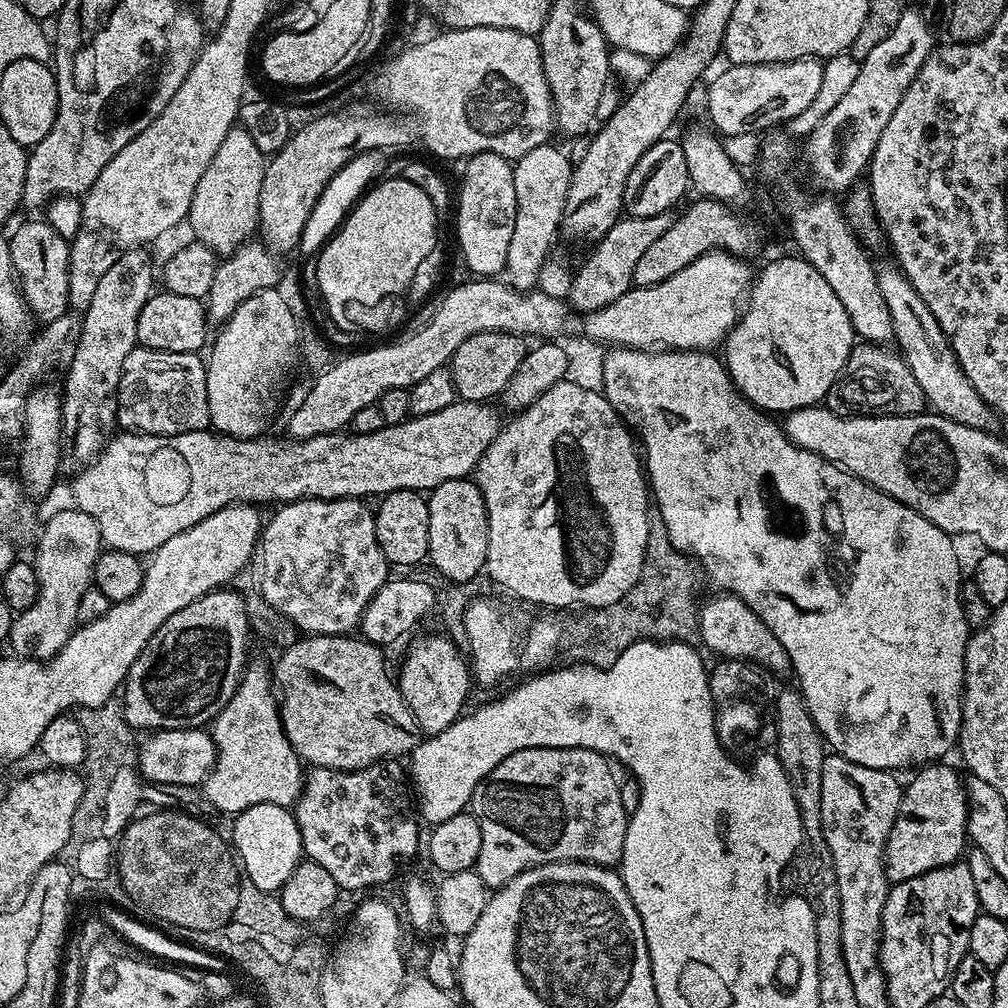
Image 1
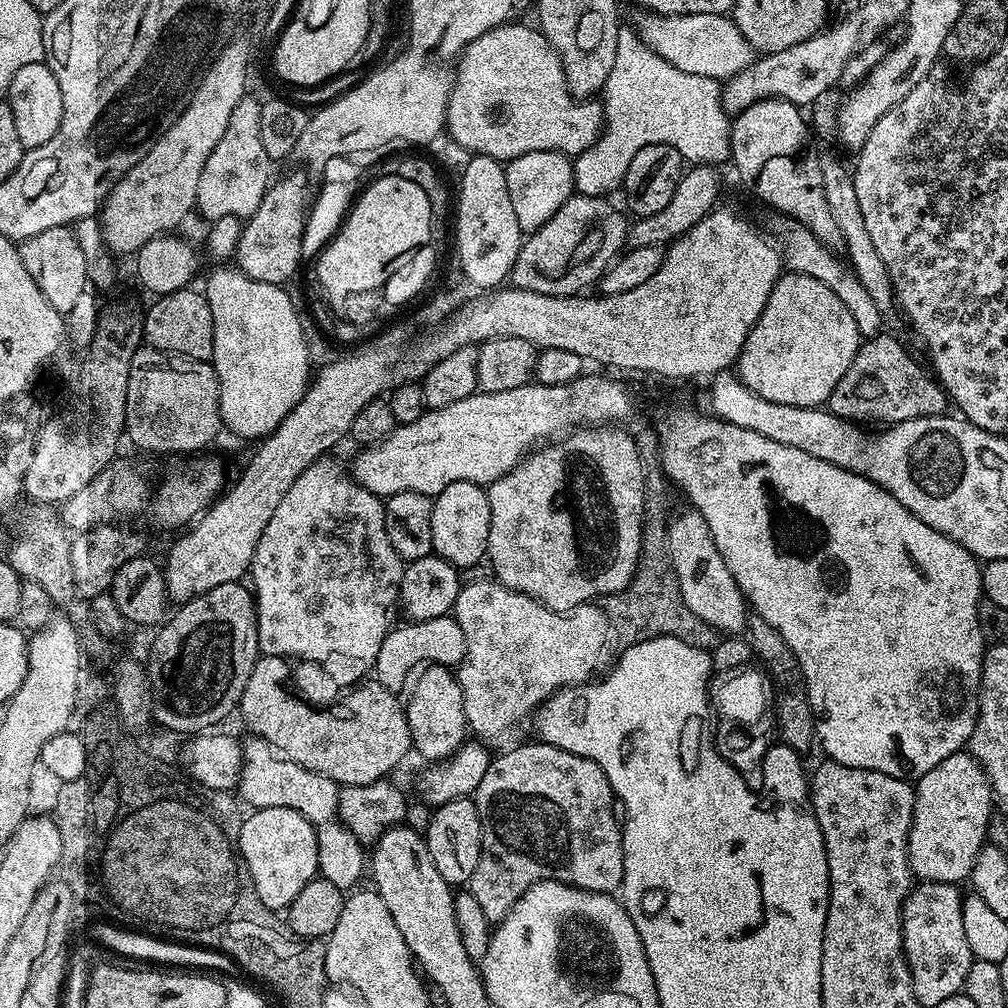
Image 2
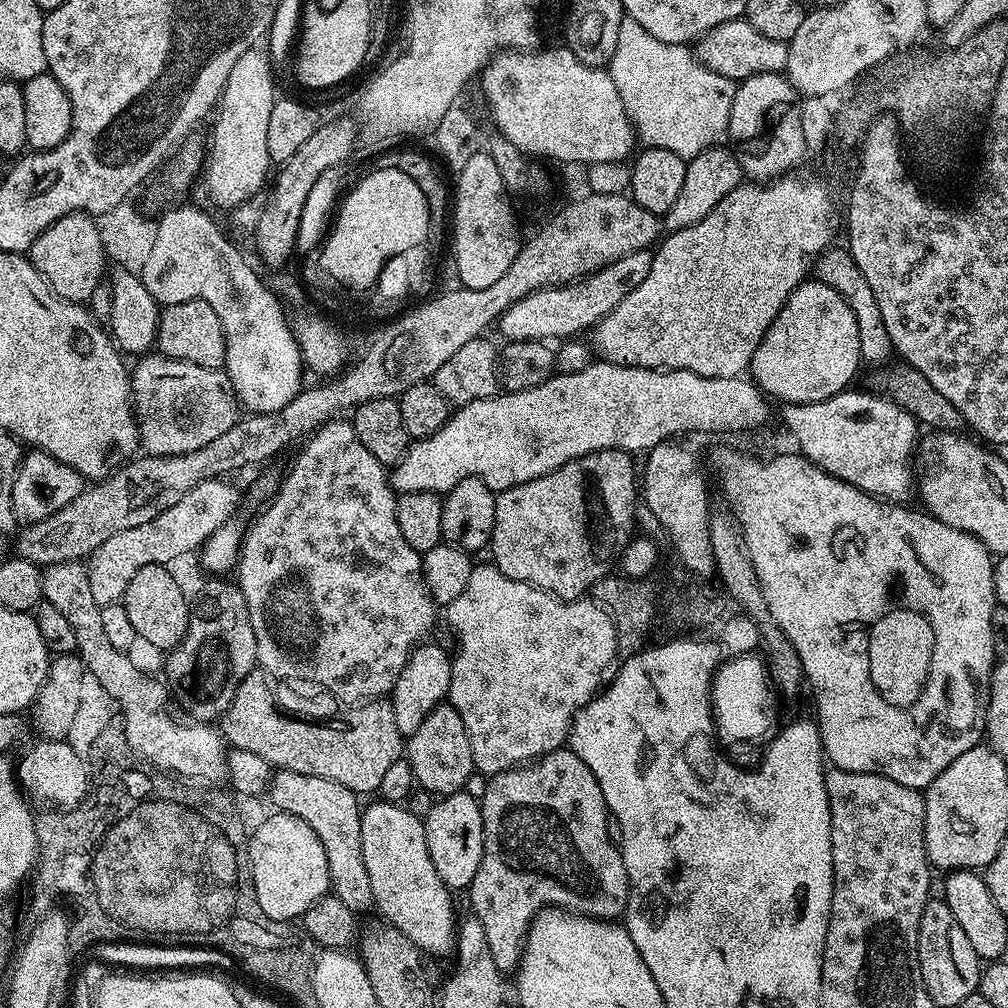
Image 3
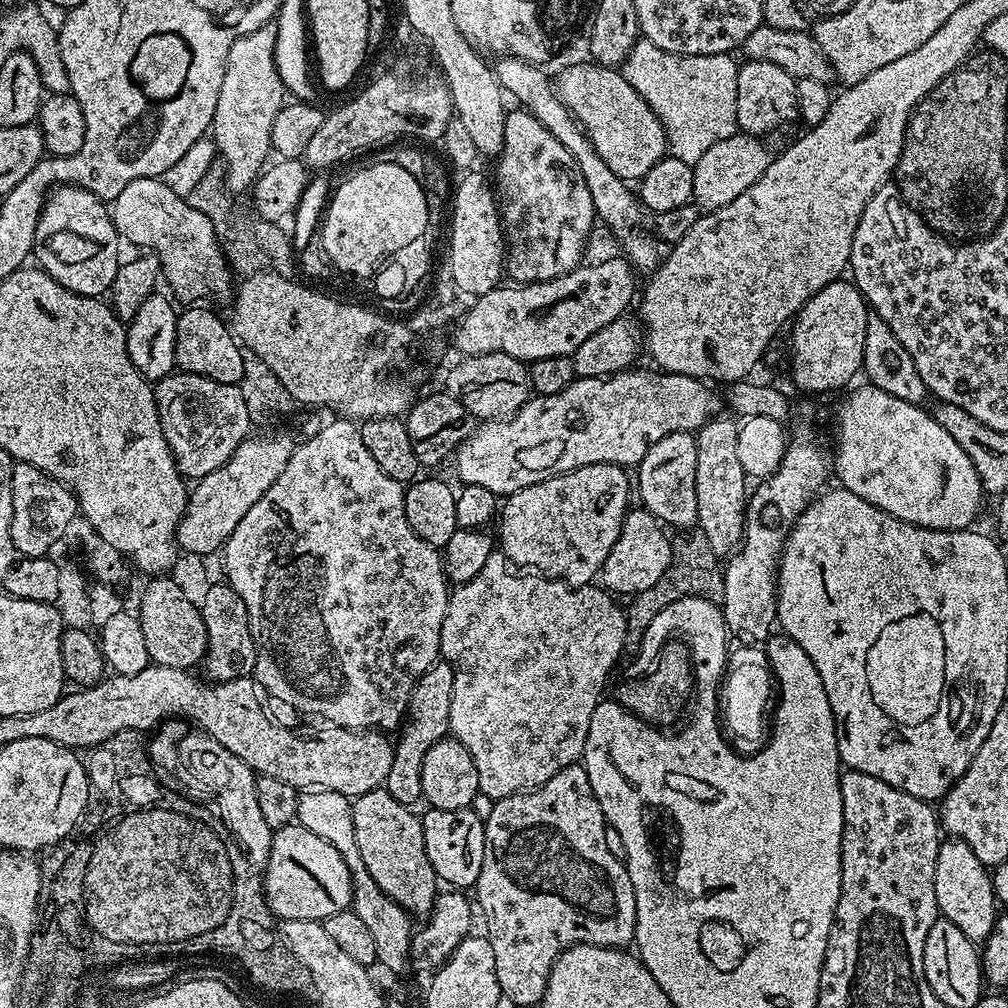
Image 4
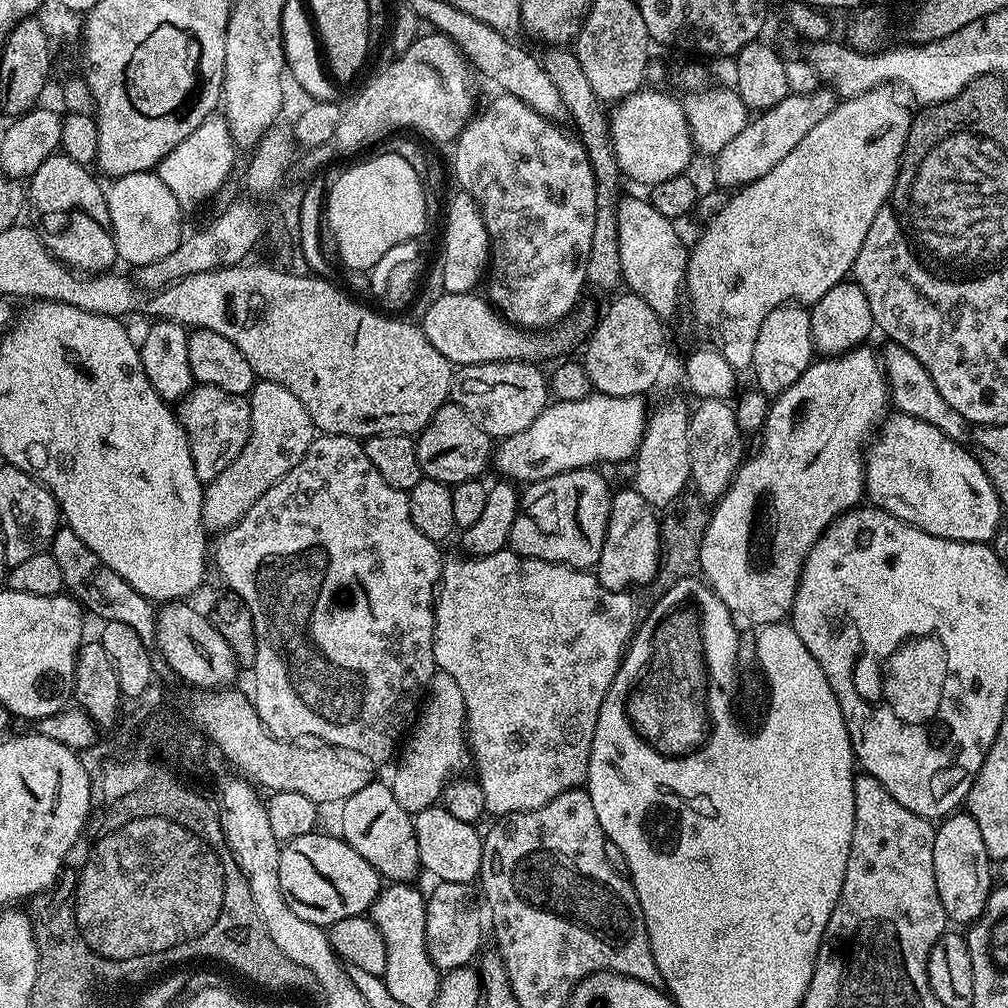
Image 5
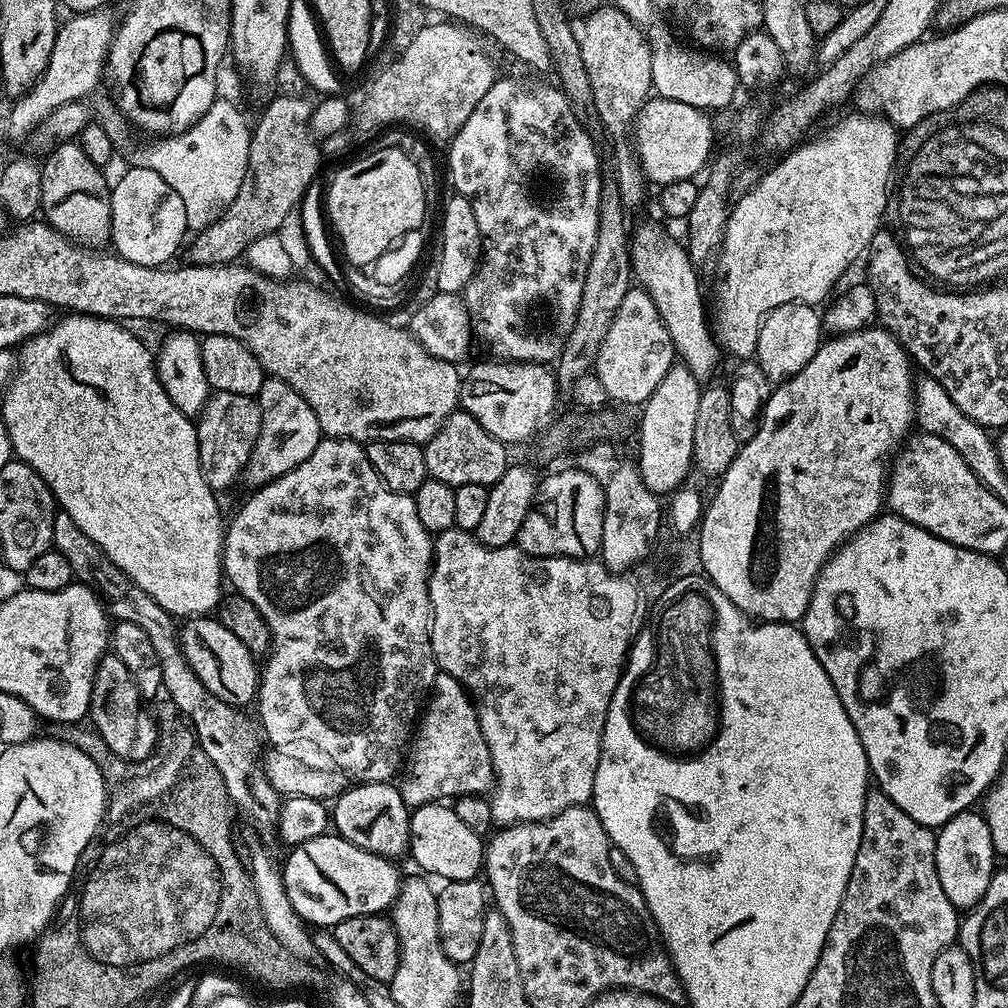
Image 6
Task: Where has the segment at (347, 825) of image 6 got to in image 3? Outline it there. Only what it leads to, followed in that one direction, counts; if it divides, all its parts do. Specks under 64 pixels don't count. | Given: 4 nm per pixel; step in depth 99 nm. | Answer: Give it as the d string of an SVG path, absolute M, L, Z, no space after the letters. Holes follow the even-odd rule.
M379 802L363 809L362 822L362 862L366 862L366 874L370 874L370 894L375 911L385 916L391 927L397 928L421 953L432 956L453 955L457 946L456 912L452 909L453 893L438 878L434 862L430 862L430 850L426 846L426 830L423 819L416 817L408 807L400 804Z

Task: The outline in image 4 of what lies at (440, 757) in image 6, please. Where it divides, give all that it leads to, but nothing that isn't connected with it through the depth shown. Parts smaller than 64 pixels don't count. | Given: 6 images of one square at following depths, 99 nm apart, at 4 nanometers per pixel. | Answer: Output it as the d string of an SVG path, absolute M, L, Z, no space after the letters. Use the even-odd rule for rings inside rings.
M442 658L430 665L426 674L418 678L418 682L412 691L412 697L408 699L406 719L399 729L400 741L395 741L390 762L390 774L386 781L386 790L398 803L409 806L415 805L415 800L421 799L420 775L422 774L422 758L426 758L426 750L434 746L438 741L449 735L448 723L450 722L450 694L454 674L450 666Z

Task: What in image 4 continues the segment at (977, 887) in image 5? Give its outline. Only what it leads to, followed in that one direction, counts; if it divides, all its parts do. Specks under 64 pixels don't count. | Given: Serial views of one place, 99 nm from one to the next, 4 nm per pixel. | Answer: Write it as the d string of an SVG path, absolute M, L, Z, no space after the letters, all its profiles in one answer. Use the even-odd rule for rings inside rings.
M955 838L943 841L938 850L938 862L934 870L934 894L939 915L954 922L966 938L973 942L983 942L994 930L998 915L998 901L992 889L992 878L989 869L966 846L966 842Z

